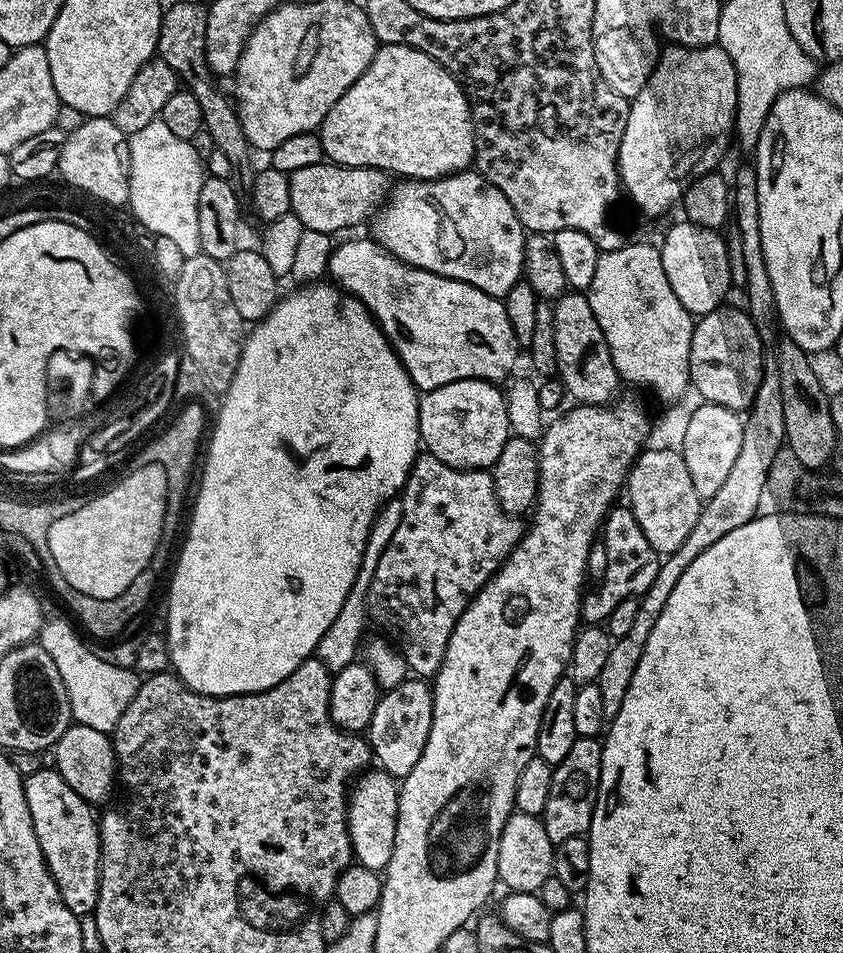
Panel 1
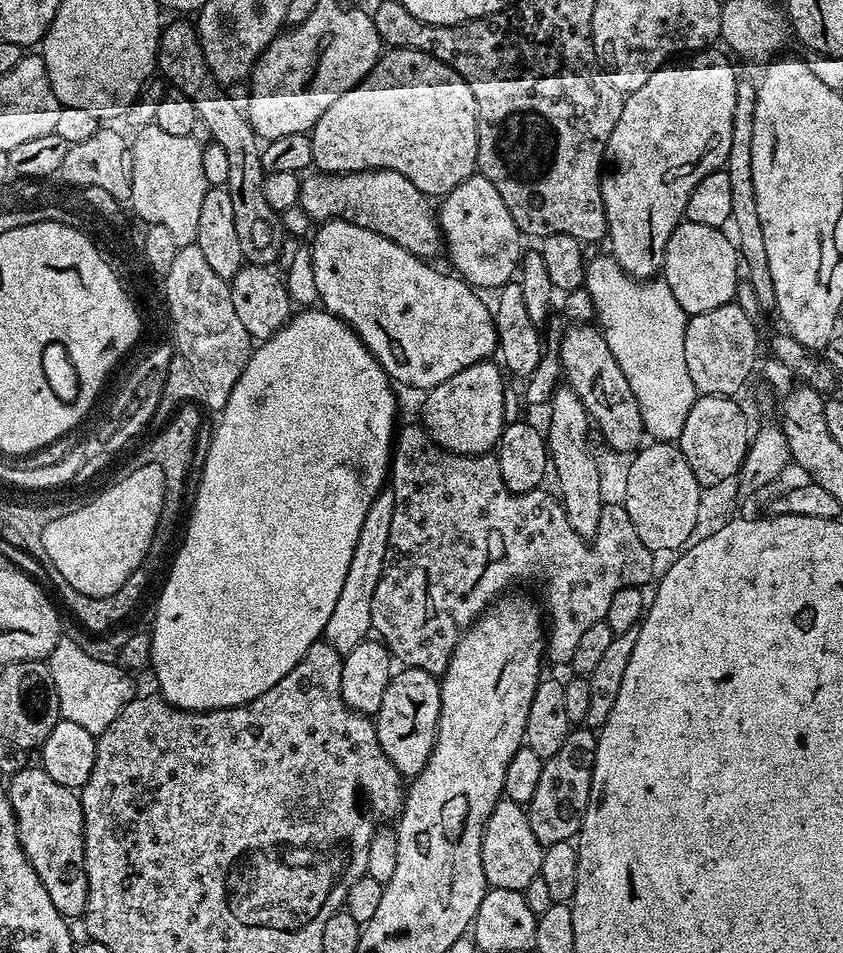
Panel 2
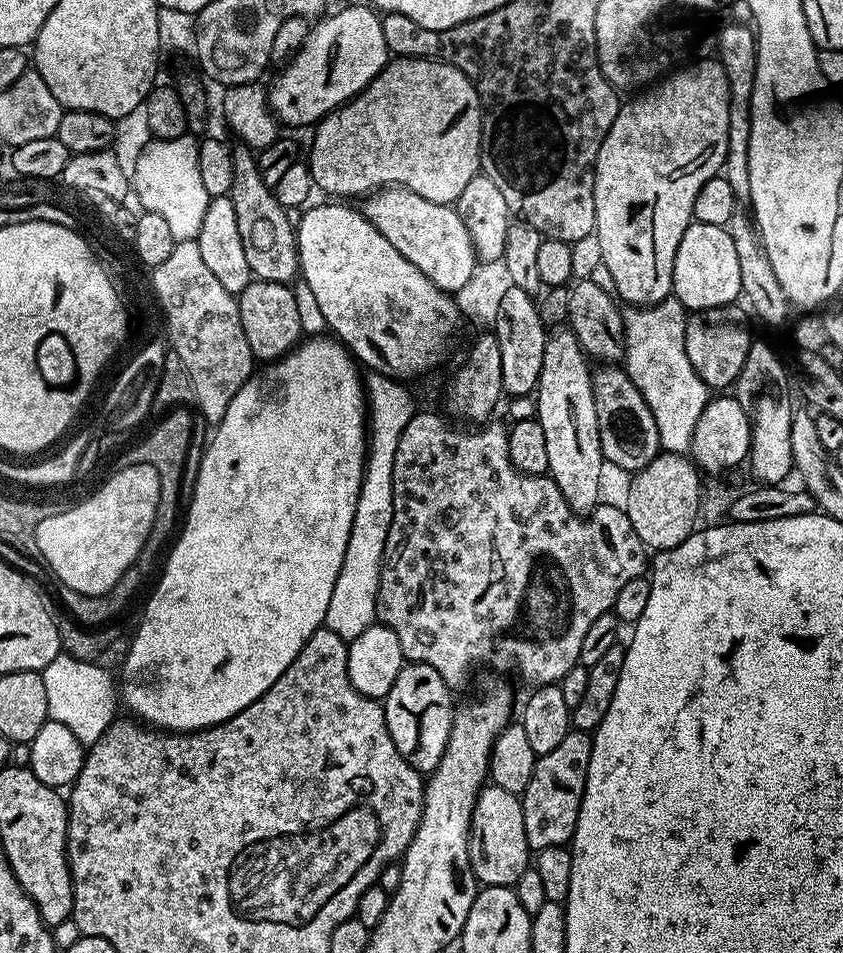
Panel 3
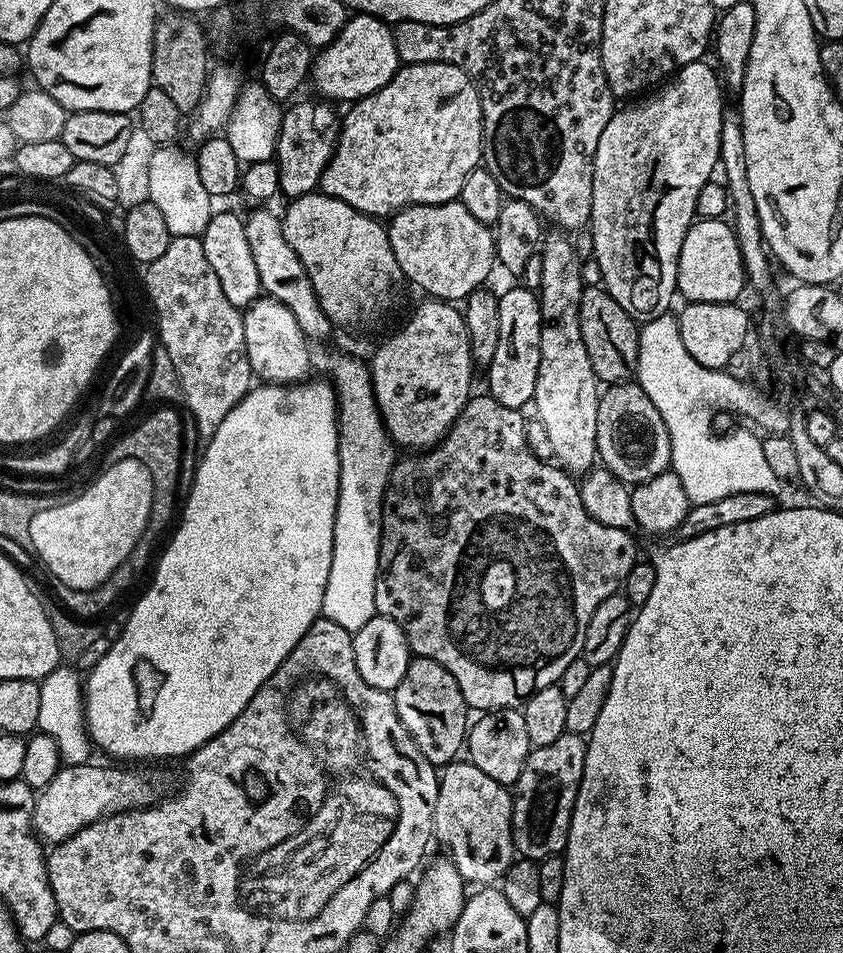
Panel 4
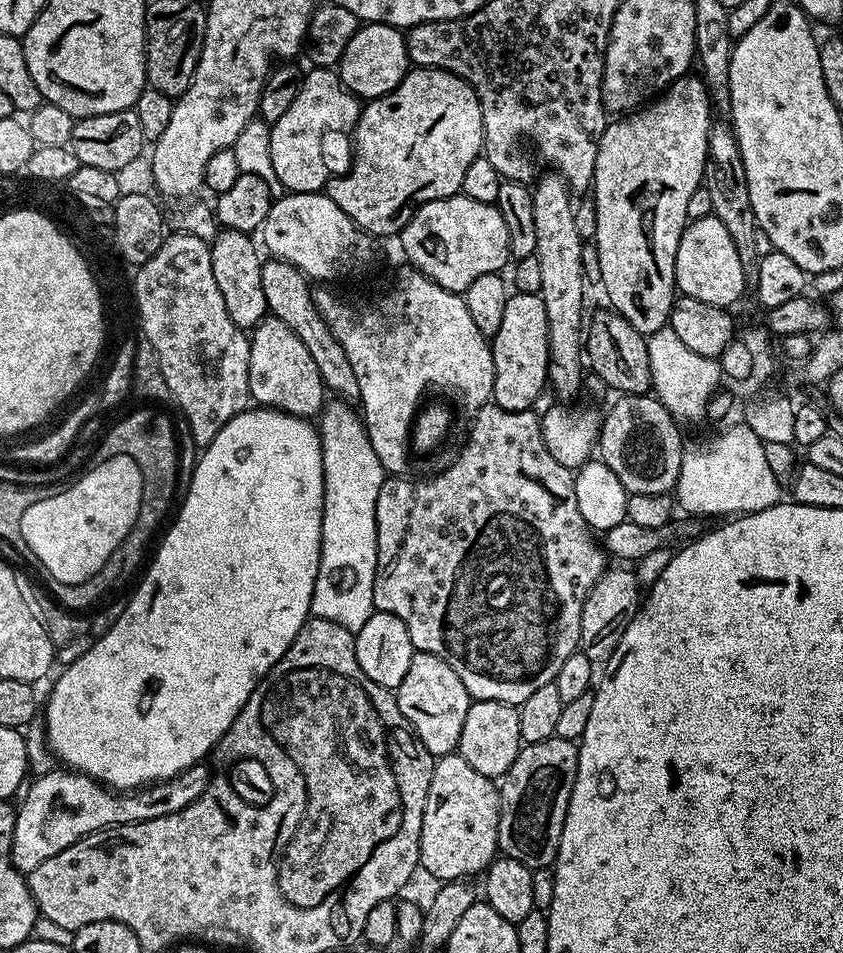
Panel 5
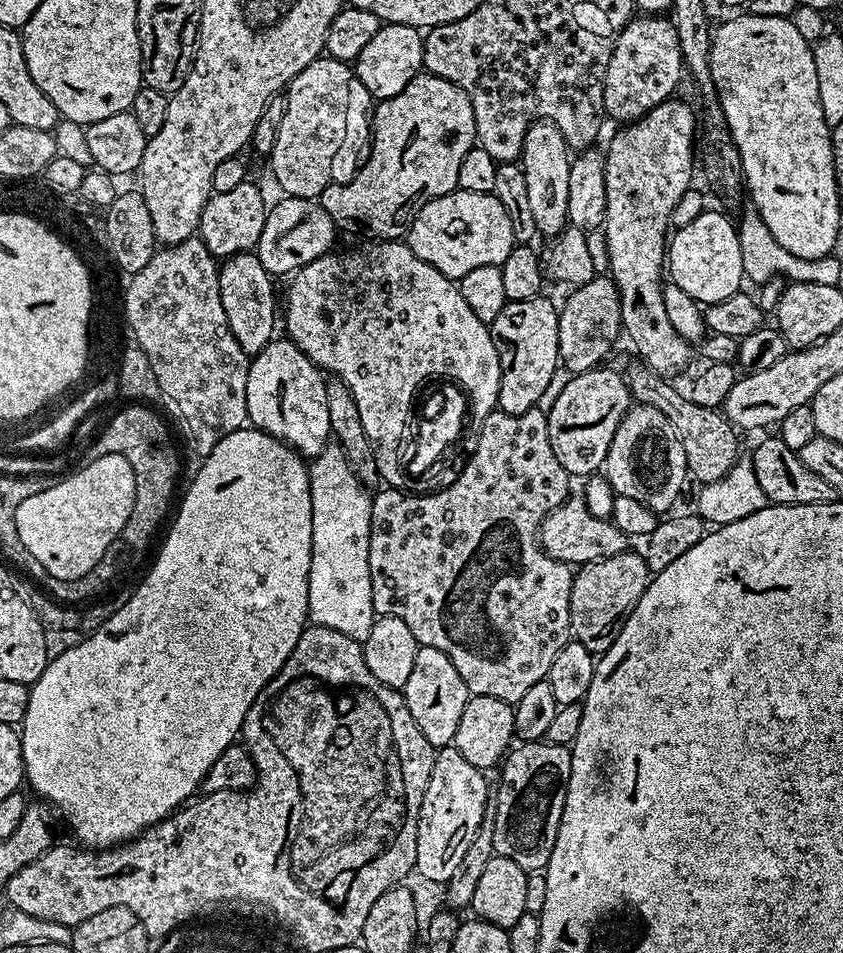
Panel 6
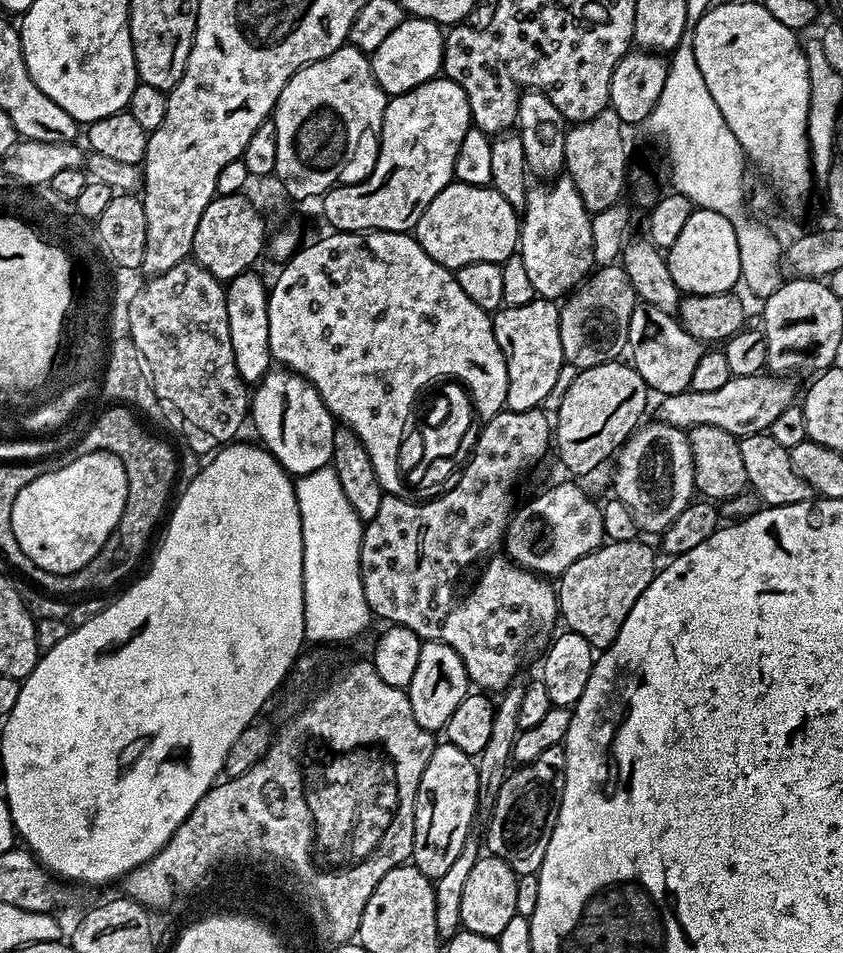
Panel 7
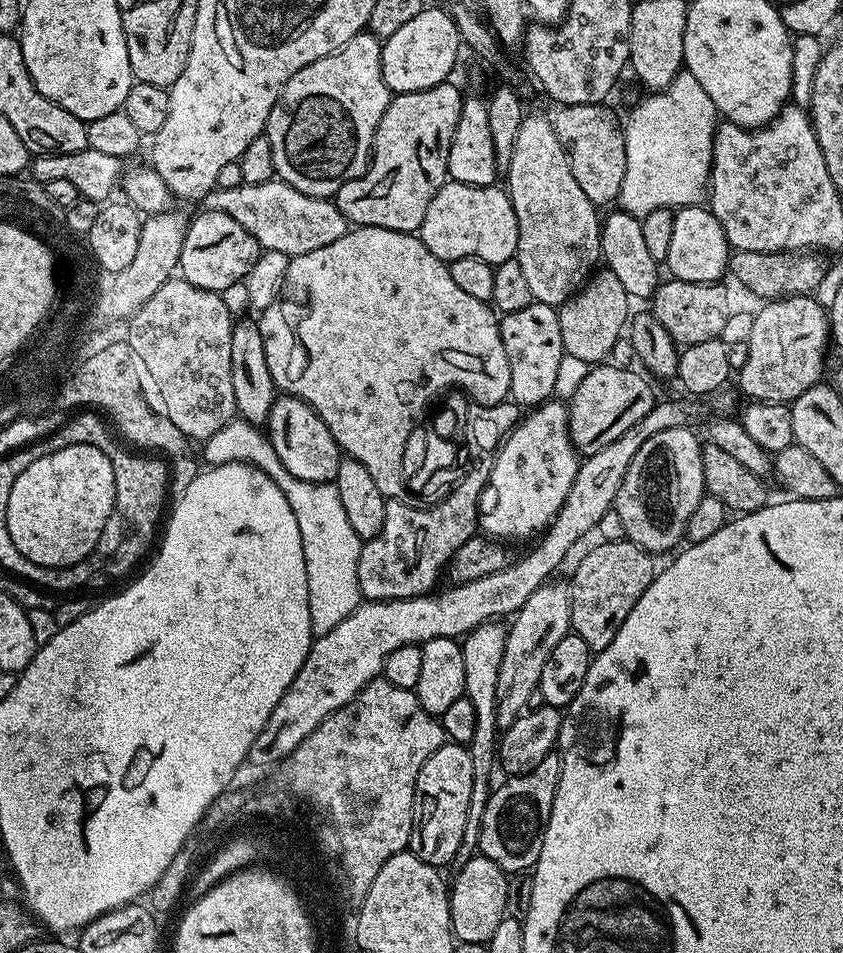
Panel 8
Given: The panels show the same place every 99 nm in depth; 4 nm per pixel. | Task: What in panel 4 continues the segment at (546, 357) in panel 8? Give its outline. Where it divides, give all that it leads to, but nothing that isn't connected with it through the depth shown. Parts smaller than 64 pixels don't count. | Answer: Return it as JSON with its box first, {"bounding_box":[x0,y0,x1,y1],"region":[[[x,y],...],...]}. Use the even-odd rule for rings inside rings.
{"bounding_box":[486,286,542,409],"region":[[[525,286],[508,288],[498,296],[498,350],[486,365],[488,372],[487,395],[493,396],[502,406],[527,409],[535,398],[539,364],[539,334],[542,333],[540,298],[533,289]]]}

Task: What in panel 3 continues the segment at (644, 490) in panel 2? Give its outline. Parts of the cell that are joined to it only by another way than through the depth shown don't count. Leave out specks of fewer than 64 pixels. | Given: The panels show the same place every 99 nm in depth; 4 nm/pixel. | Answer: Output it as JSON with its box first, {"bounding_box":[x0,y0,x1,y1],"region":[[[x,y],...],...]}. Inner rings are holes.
{"bounding_box":[626,451,702,550],"region":[[[661,451],[642,471],[635,473],[628,484],[626,511],[634,534],[649,550],[667,550],[681,544],[697,527],[701,515],[702,491],[696,464],[679,452]]]}

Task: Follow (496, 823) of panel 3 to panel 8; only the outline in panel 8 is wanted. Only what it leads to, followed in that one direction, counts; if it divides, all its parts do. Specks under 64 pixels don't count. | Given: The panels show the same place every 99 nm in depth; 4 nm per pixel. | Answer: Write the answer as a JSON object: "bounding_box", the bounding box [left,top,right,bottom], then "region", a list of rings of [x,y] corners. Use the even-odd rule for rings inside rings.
{"bounding_box":[410,742,472,869],"region":[[[445,742],[422,766],[416,779],[412,803],[412,838],[410,851],[422,862],[443,869],[456,860],[466,830],[466,814],[472,793],[472,754],[465,745]]]}

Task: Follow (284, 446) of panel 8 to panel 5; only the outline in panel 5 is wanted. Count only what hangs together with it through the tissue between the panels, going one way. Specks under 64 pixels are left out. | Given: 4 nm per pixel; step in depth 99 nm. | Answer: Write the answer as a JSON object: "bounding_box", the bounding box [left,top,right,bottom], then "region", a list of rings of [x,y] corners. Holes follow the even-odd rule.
{"bounding_box":[250,315,326,418],"region":[[[265,315],[264,319],[251,329],[250,339],[250,394],[257,405],[277,408],[291,416],[312,418],[326,403],[326,389],[310,358],[310,350],[302,346],[302,338],[276,316]]]}

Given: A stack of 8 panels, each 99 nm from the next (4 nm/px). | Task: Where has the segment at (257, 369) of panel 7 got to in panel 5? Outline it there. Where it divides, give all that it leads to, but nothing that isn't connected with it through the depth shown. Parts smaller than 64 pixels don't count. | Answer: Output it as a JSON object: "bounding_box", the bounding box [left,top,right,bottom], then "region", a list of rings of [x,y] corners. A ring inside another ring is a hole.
{"bounding_box":[210,228,268,330],"region":[[[225,228],[217,231],[216,239],[210,244],[214,262],[214,278],[218,282],[222,302],[226,302],[226,314],[230,314],[230,318],[234,318],[236,325],[245,330],[255,328],[268,312],[266,294],[262,294],[261,249],[258,244],[258,249],[256,249],[256,244],[252,239],[249,233]]]}

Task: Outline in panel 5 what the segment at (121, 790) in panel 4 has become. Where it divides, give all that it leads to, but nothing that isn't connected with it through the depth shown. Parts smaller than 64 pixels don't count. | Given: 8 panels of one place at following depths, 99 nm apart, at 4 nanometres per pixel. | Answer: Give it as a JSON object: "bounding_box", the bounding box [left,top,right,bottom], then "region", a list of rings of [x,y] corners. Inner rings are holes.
{"bounding_box":[10,762,214,874],"region":[[[201,762],[190,766],[185,772],[173,776],[171,780],[162,780],[155,784],[147,785],[139,790],[124,790],[117,794],[113,789],[103,785],[98,780],[91,780],[83,772],[71,770],[53,770],[36,776],[33,784],[27,785],[28,793],[24,801],[16,808],[16,821],[14,822],[14,834],[10,849],[10,863],[19,872],[25,874],[33,872],[46,858],[54,858],[54,854],[62,854],[66,846],[78,842],[83,836],[89,836],[100,832],[103,828],[114,828],[118,824],[137,824],[138,822],[150,822],[154,818],[162,818],[166,814],[178,814],[190,802],[194,802],[208,789],[208,784],[214,779],[214,772],[207,768],[207,763]]]}

